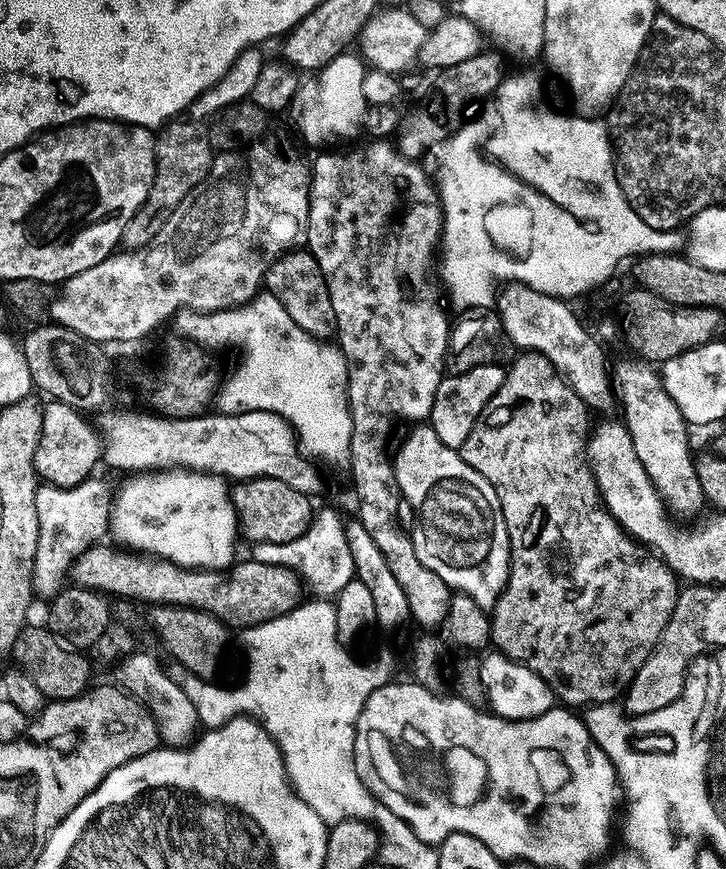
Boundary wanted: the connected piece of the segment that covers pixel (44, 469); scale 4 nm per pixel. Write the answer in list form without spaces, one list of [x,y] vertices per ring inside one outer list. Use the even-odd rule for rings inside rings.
[[[52,400],[45,403],[42,416],[42,432],[34,453],[34,466],[39,479],[56,488],[73,488],[93,475],[102,460],[102,441],[97,429],[87,424],[76,409]]]

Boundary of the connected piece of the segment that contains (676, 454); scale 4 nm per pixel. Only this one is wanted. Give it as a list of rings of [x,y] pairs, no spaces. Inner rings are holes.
[[[631,359],[622,361],[617,368],[615,365],[614,382],[622,408],[624,404],[624,420],[634,442],[634,451],[638,453],[638,462],[646,466],[646,474],[669,513],[677,517],[692,516],[706,508],[706,501],[702,482],[698,478],[694,451],[688,445],[690,425],[682,410],[678,410],[674,398],[666,394],[659,371],[647,362]]]

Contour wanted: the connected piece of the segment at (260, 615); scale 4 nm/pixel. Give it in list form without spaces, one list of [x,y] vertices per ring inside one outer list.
[[[150,558],[144,564],[144,606],[193,608],[209,612],[232,630],[243,630],[253,624],[273,620],[294,610],[305,599],[305,585],[299,576],[288,568],[270,566],[251,558],[241,559],[227,569],[225,580],[216,584],[217,573],[212,570],[183,568],[168,560]]]

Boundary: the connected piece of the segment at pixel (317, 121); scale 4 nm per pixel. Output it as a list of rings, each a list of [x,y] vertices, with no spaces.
[[[345,52],[335,57],[331,63],[319,71],[320,76],[316,84],[303,83],[297,92],[296,111],[298,110],[298,124],[300,132],[305,140],[317,148],[330,148],[344,140],[356,137],[363,131],[365,114],[369,110],[369,104],[365,100],[362,82],[366,71],[365,63],[359,55]]]

